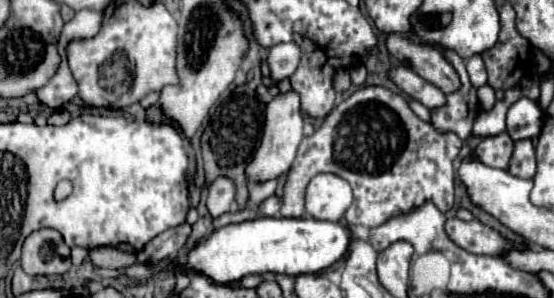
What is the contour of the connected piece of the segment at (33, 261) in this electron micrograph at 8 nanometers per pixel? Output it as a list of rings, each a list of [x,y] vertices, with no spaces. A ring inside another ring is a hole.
[[[36,230],[22,246],[22,270],[32,276],[64,274],[70,270],[70,248],[56,230]]]

